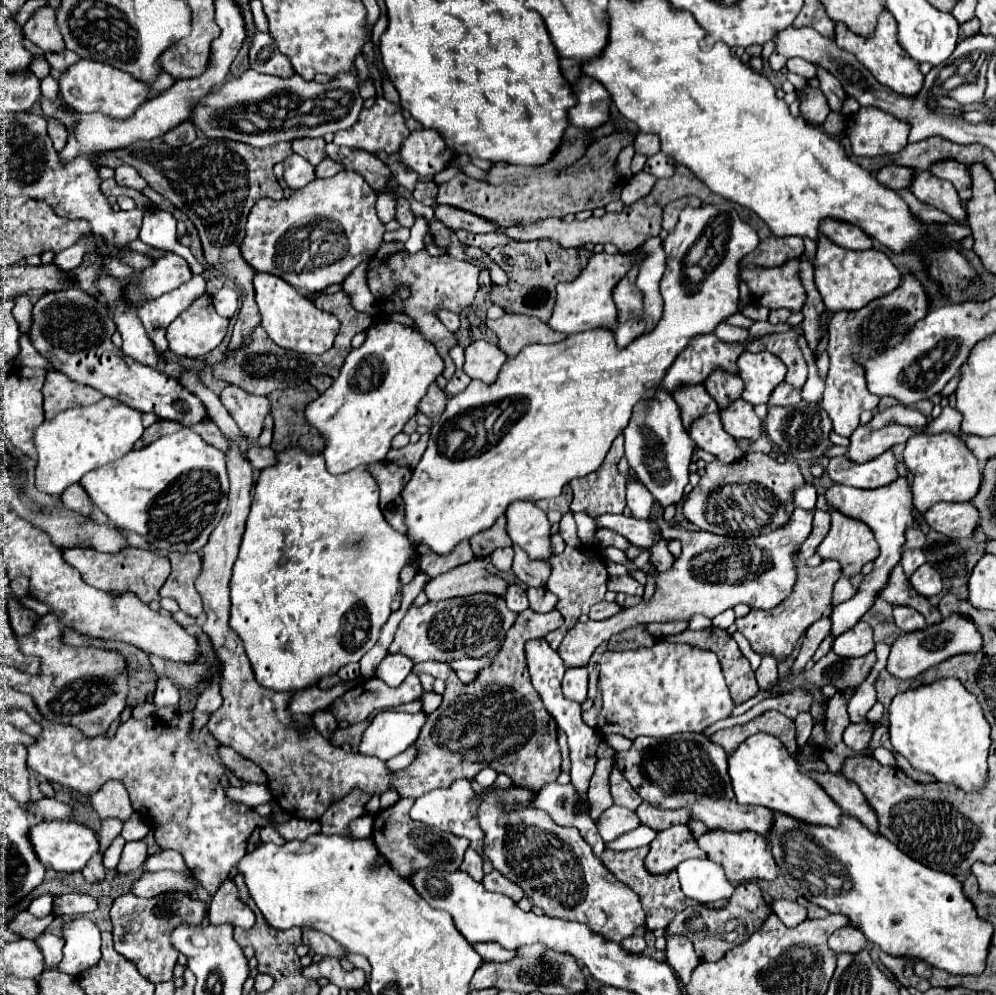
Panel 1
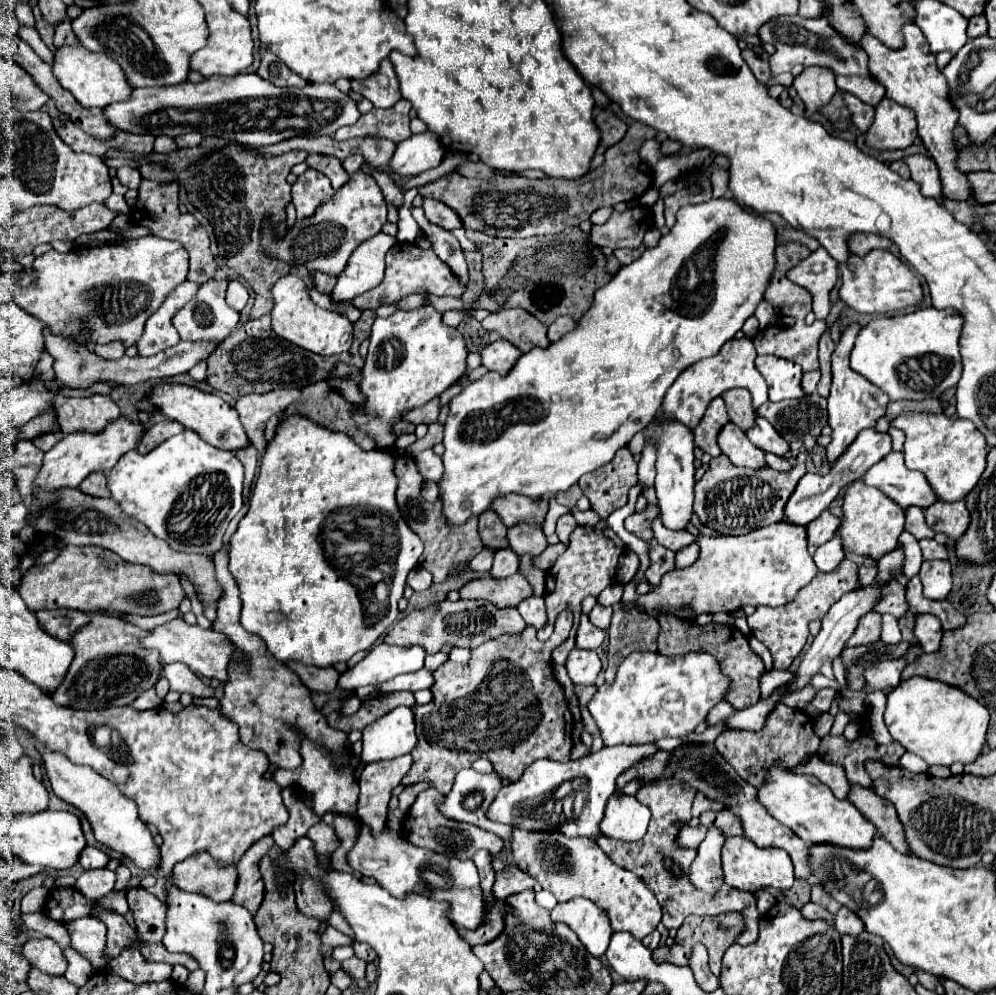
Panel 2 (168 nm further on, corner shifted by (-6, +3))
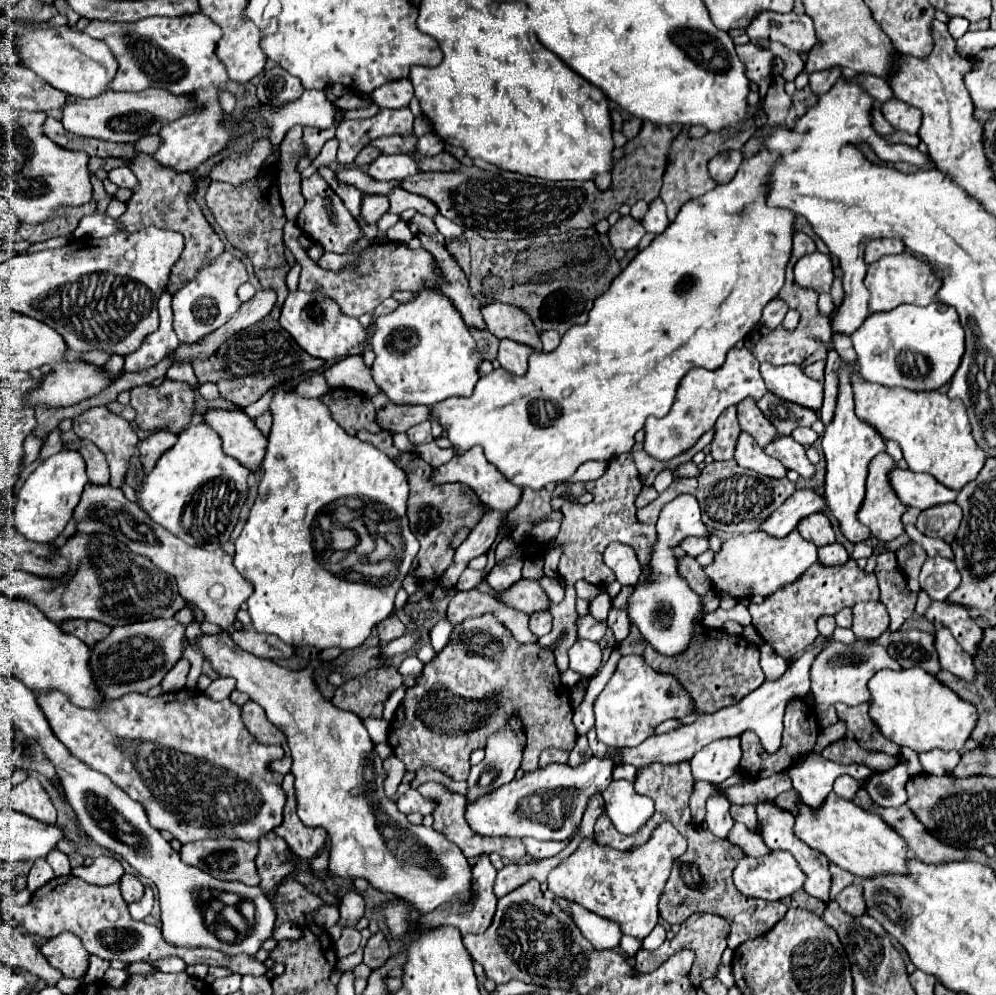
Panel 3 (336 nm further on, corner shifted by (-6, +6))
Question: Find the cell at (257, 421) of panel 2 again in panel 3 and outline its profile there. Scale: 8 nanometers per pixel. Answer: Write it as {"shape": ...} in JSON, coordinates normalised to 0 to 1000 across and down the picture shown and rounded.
{"shape":[[[316,376],[316,380],[310,378],[308,382],[300,384],[300,386],[294,390],[294,394],[296,394],[298,398],[304,398],[304,400],[320,400],[320,398],[324,398],[326,394],[330,394],[330,388],[328,388],[328,384],[326,384],[326,380],[324,380],[322,376]]]}

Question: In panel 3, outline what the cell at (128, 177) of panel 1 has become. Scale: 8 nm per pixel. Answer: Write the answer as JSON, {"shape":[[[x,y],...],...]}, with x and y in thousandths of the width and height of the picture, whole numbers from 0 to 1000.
{"shape":[[[119,167],[119,169],[113,169],[109,173],[109,181],[113,185],[117,185],[119,189],[136,189],[138,187],[138,179],[136,175],[128,169],[128,167]]]}

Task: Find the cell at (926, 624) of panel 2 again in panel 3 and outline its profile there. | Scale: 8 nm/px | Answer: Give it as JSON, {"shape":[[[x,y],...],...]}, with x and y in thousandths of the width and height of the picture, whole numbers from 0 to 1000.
{"shape":[[[939,631],[939,651],[943,657],[943,667],[947,673],[953,673],[955,677],[967,681],[967,683],[977,683],[977,663],[975,659],[961,647],[961,643],[955,639],[953,631]]]}

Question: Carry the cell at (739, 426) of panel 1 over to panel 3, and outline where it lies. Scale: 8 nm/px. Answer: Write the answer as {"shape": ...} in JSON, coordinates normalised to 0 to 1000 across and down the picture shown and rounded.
{"shape":[[[780,438],[768,448],[768,454],[784,462],[788,470],[802,474],[802,478],[806,480],[814,480],[818,476],[818,468],[808,458],[808,450],[802,444],[798,444],[794,438]]]}

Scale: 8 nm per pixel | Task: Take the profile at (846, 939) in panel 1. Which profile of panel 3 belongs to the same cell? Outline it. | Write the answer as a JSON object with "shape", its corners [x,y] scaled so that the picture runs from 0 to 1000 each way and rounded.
{"shape":[[[860,886],[854,888],[852,892],[848,892],[838,905],[844,911],[844,915],[850,917],[852,921],[868,919],[868,907],[866,907],[866,901],[864,901],[864,890]]]}

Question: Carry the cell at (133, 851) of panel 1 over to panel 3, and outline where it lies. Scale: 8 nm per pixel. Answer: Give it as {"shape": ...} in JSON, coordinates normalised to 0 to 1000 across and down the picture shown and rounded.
{"shape":[[[59,880],[47,886],[43,892],[39,892],[31,907],[25,911],[13,911],[13,923],[29,937],[39,939],[43,943],[53,943],[63,935],[73,937],[81,943],[85,955],[89,959],[95,959],[103,965],[121,965],[121,967],[158,967],[168,961],[178,961],[186,969],[206,969],[206,971],[226,971],[232,977],[240,979],[252,979],[262,981],[268,977],[268,973],[258,967],[254,961],[242,959],[242,961],[226,961],[222,957],[216,957],[212,953],[176,953],[170,951],[160,931],[150,931],[146,927],[138,927],[130,921],[128,907],[123,905],[119,896],[119,886],[111,890],[95,890],[87,888],[81,882],[75,880]]]}

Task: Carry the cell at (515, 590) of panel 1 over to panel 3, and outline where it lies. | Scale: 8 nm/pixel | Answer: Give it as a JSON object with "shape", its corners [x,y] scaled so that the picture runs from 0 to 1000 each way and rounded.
{"shape":[[[537,615],[531,619],[531,633],[537,639],[547,639],[553,633],[553,617],[551,615]]]}

